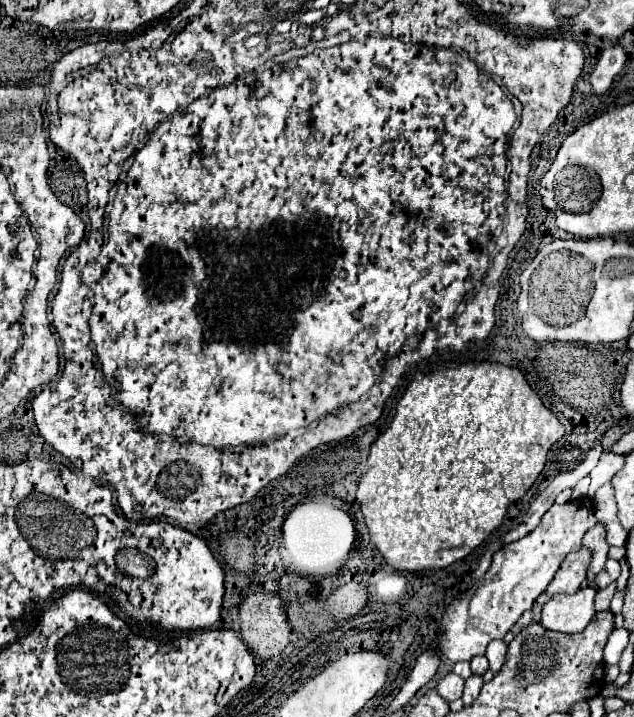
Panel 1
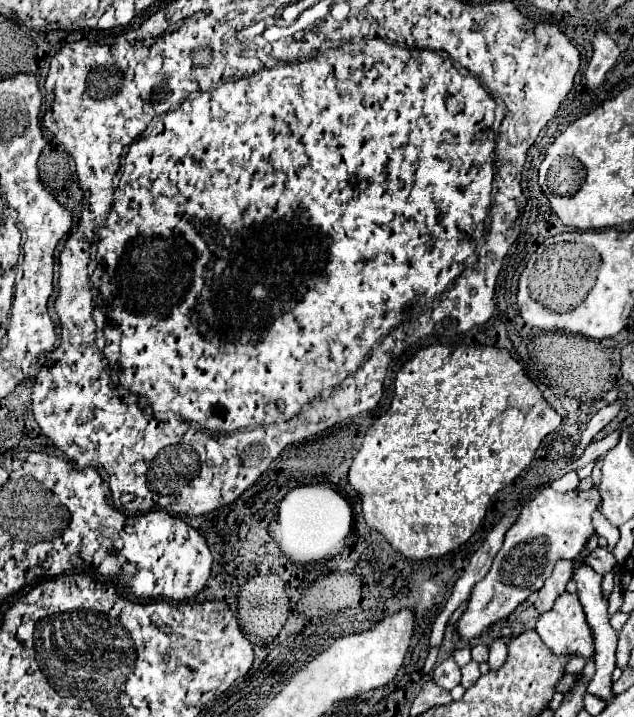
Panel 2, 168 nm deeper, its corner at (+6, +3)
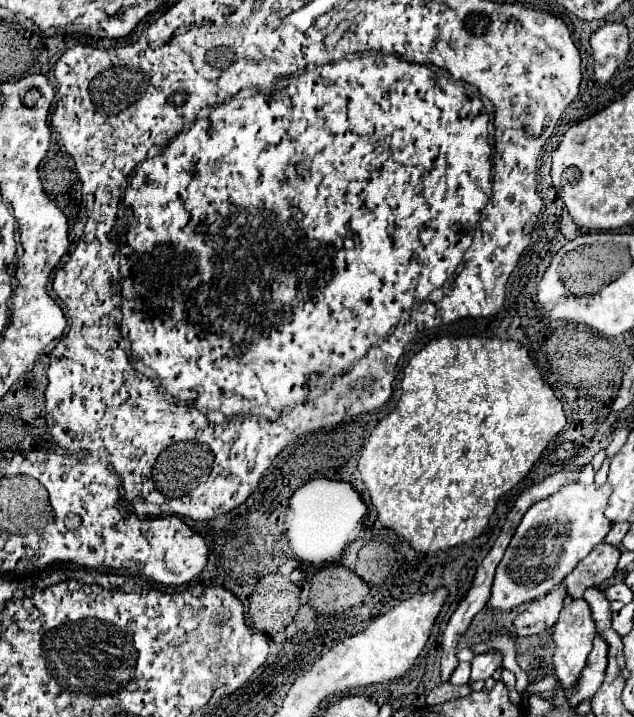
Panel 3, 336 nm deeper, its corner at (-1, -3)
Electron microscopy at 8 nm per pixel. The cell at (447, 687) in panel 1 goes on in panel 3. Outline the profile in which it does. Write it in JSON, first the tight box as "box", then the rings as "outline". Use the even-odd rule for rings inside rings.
{"box":[451,663,471,685],"outline":[[[459,663],[453,671],[451,683],[453,685],[465,685],[469,681],[469,673],[471,673],[471,663]]]}

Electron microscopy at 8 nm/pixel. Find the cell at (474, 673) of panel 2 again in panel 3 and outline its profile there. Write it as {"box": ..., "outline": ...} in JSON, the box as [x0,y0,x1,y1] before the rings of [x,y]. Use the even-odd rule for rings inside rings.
{"box":[471,651,503,681],"outline":[[[491,651],[491,653],[483,653],[483,655],[477,655],[471,665],[471,681],[485,681],[489,679],[497,669],[501,669],[503,661],[503,653],[501,651]]]}

